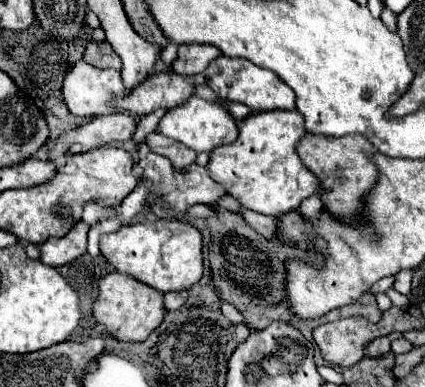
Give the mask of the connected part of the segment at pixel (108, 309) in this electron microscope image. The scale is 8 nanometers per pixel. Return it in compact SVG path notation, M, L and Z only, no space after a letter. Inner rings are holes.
M111 271L99 279L99 297L93 303L93 317L117 341L145 341L161 325L163 315L163 293L157 289L151 289L149 285L117 271Z

